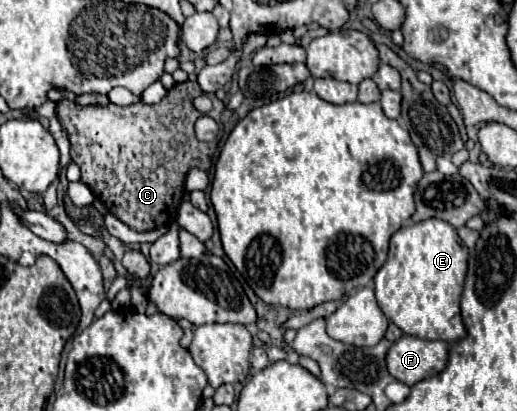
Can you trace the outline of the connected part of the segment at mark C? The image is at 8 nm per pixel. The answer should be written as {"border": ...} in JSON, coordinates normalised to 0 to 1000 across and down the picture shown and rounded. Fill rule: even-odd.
{"border":[[[375,197],[340,202],[325,231],[302,251],[259,251],[248,260],[228,260],[221,251],[197,255],[170,255],[155,260],[139,241],[112,246],[108,280],[116,304],[128,314],[135,338],[135,382],[159,416],[159,445],[178,460],[178,470],[201,494],[201,504],[228,528],[236,543],[244,543],[259,562],[290,562],[309,547],[329,547],[340,538],[344,504],[356,479],[356,436],[360,421],[375,406],[383,411],[406,411],[410,377],[418,363],[418,348],[391,348],[375,328],[371,309],[371,246],[375,236],[391,231],[395,221]]]}

